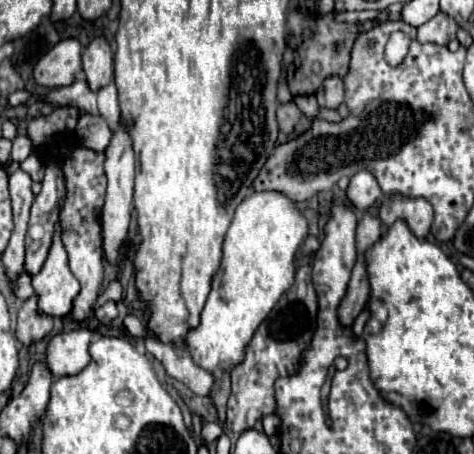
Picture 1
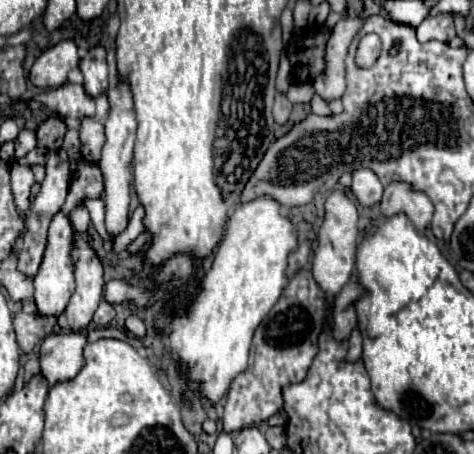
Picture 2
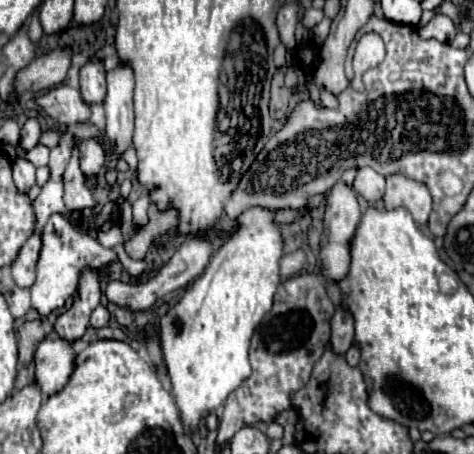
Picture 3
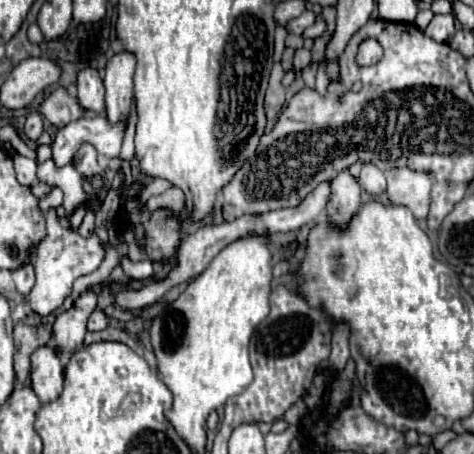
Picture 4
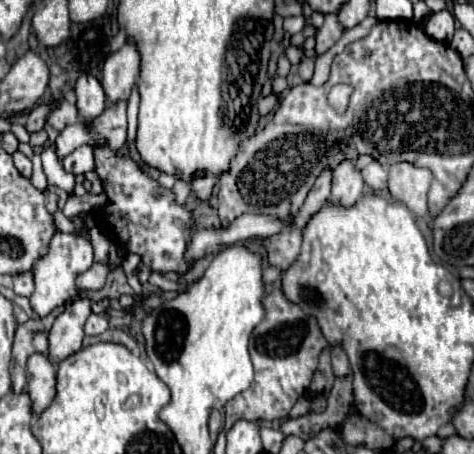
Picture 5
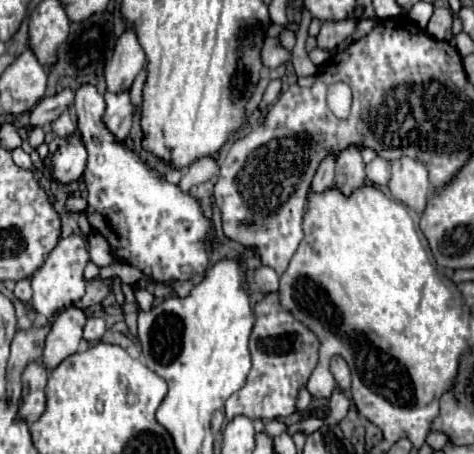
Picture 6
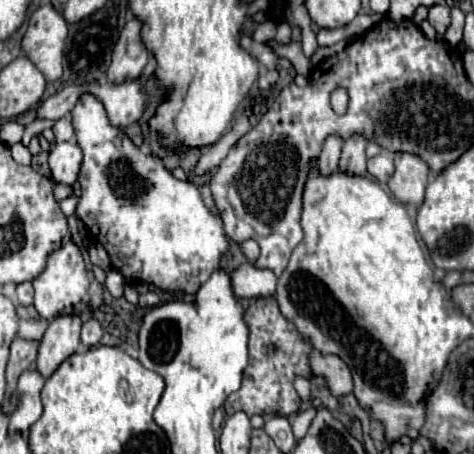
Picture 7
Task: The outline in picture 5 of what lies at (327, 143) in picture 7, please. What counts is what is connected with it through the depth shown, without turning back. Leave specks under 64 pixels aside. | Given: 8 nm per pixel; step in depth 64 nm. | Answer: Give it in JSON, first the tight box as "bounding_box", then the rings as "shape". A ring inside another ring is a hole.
{"bounding_box":[294,168,332,228],"shape":[[[328,168],[322,170],[322,174],[316,178],[312,190],[308,192],[308,198],[306,198],[302,210],[300,210],[298,216],[294,218],[294,224],[296,224],[298,228],[304,228],[304,226],[306,226],[306,220],[310,220],[310,216],[312,216],[314,212],[318,212],[318,208],[320,208],[322,204],[326,204],[326,200],[330,198],[330,180],[332,180],[332,172],[330,172]]]}

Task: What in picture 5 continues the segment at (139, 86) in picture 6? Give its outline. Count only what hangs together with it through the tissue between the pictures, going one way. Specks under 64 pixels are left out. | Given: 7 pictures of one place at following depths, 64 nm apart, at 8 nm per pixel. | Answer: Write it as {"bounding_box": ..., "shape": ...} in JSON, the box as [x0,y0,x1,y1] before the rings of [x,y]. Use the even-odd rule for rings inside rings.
{"bounding_box":[126,86,140,145],"shape":[[[134,86],[131,95],[128,99],[127,106],[127,141],[126,144],[129,145],[132,140],[135,140],[138,126],[138,112],[139,112],[140,97],[137,91],[137,87]]]}

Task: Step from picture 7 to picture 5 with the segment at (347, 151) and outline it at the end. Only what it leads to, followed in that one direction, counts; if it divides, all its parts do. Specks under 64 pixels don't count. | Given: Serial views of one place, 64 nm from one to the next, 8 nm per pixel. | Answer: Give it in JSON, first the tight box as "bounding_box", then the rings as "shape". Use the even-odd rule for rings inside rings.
{"bounding_box":[330,160,364,206],"shape":[[[342,160],[334,168],[330,200],[334,204],[350,206],[362,194],[364,194],[364,180],[362,180],[362,174],[360,174],[360,170],[356,166],[356,160]]]}

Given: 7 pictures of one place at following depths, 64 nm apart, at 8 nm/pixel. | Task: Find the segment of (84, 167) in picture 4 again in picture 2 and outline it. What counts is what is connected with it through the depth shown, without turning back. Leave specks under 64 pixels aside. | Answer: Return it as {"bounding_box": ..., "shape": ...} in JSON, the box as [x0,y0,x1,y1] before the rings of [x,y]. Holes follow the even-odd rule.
{"bounding_box":[80,118,106,164],"shape":[[[92,118],[82,120],[80,124],[80,144],[82,144],[82,158],[88,164],[98,164],[102,146],[106,142],[104,136],[104,126]]]}

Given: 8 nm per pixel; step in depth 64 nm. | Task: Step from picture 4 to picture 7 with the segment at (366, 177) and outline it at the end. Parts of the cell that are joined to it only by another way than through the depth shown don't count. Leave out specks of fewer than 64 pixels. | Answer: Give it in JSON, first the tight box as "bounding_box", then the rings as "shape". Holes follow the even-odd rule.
{"bounding_box":[368,154,394,182],"shape":[[[378,154],[368,160],[368,174],[374,176],[378,182],[388,182],[394,174],[394,162],[386,154]]]}

